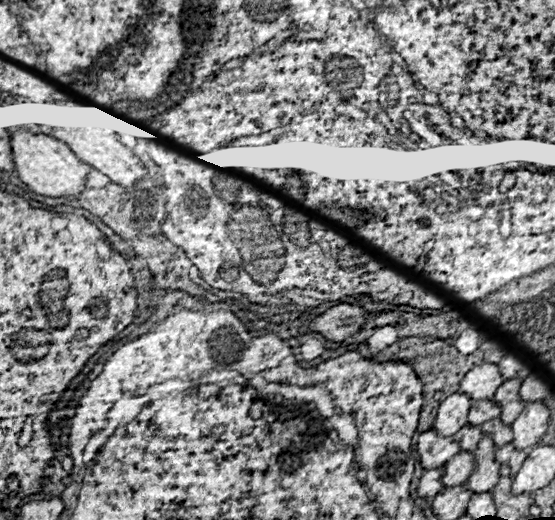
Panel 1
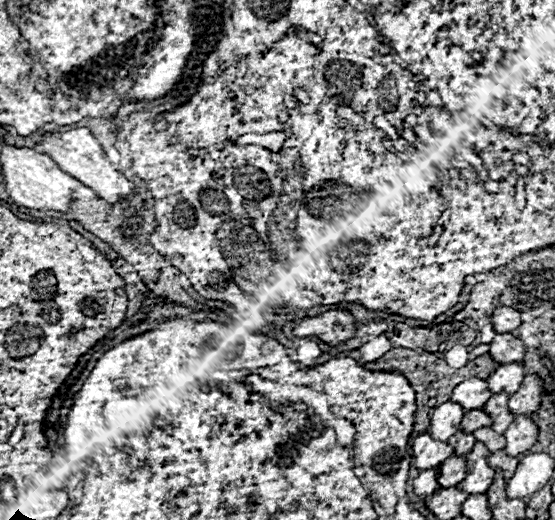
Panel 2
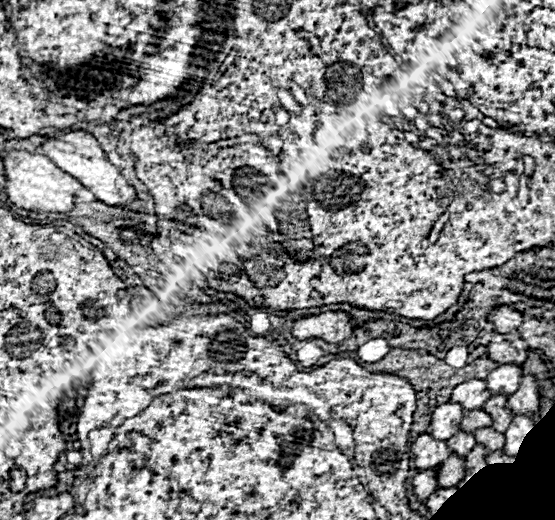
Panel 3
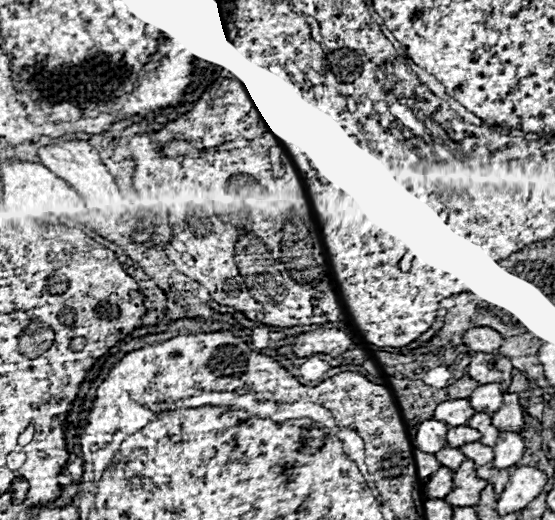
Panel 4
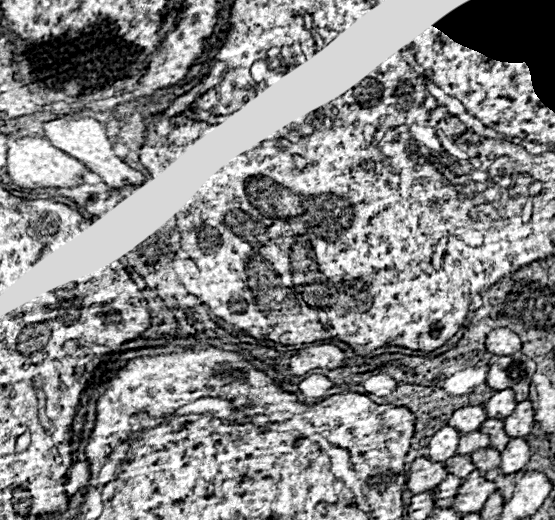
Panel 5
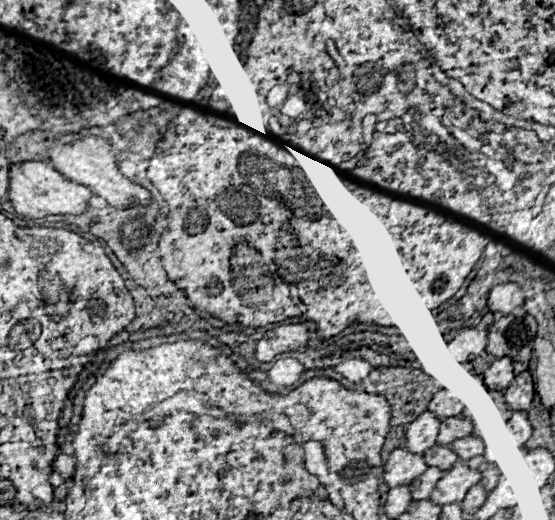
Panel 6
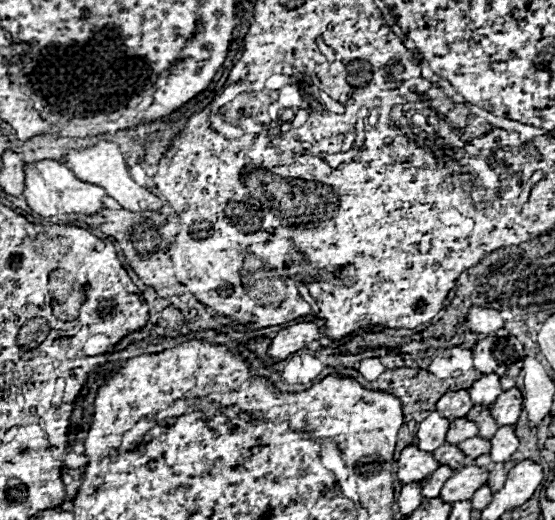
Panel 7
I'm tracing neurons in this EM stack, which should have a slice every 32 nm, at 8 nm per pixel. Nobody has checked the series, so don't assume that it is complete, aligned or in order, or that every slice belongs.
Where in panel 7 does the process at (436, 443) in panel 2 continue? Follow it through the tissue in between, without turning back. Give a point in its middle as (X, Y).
(413, 465)

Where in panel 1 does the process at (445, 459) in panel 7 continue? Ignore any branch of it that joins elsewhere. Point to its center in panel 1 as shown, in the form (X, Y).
(469, 437)

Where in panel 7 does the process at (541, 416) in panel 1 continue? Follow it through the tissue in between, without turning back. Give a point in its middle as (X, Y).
(505, 443)

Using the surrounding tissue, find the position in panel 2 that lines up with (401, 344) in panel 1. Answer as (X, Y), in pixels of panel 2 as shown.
(395, 353)

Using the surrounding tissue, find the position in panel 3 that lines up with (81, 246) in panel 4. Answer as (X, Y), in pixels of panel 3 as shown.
(70, 244)

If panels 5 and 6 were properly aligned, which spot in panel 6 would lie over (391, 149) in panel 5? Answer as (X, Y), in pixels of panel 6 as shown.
(393, 142)

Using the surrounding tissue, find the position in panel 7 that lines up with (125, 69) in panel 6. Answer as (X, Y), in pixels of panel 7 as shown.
(142, 49)

